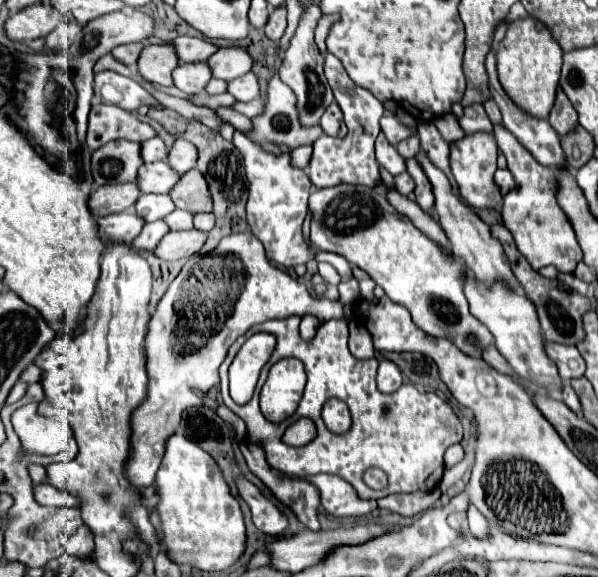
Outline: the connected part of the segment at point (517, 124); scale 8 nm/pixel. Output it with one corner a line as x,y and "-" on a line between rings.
491,49
491,53
487,55
485,59
485,69
487,69
487,75
489,75
489,91
491,91
491,97
495,99
499,111
501,111
501,117
503,117
503,125
517,137
517,141
521,141
521,145
531,151
531,155
541,163
541,165
547,165
547,167
563,167
565,165
565,155
563,155
563,149
561,149
561,143
559,143
559,135
555,133
555,129
545,121
545,119
535,119
535,117
529,117
525,115
509,97
507,93
503,91
499,79
497,79
497,71
495,71
495,49

